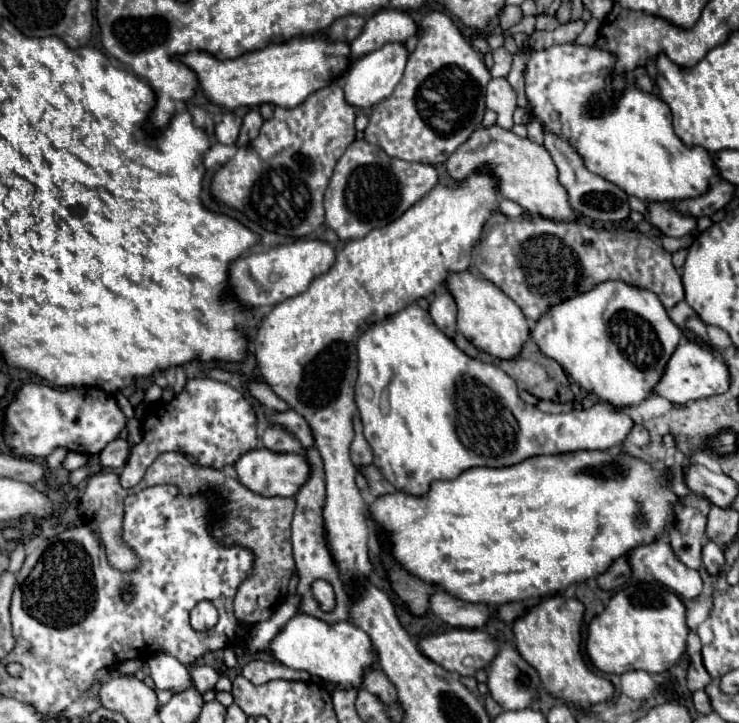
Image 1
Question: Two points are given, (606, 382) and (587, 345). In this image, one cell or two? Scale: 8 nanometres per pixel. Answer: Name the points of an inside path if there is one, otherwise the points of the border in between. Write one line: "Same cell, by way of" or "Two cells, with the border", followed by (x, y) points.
Same cell, by way of (604, 363)

